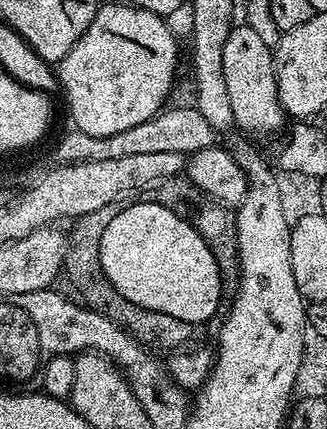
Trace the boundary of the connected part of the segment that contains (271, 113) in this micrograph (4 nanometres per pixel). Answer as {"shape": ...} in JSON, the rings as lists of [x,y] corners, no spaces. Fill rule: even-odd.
{"shape":[[[247,23],[233,25],[222,56],[226,90],[234,112],[233,123],[239,128],[256,134],[270,134],[286,120],[277,92],[275,57],[271,45],[259,37],[258,32]]]}

